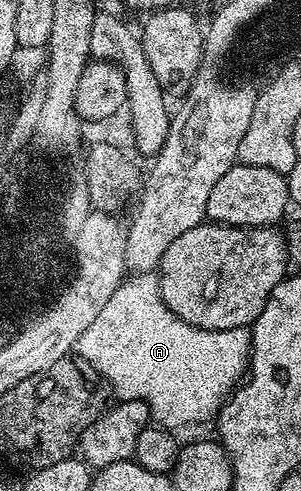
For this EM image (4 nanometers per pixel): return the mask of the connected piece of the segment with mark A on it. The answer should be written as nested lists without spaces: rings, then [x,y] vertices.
[[[138,272],[125,279],[109,299],[91,327],[79,335],[76,356],[87,359],[110,390],[118,393],[121,401],[143,401],[149,407],[149,416],[156,424],[174,431],[180,425],[212,422],[221,412],[225,398],[237,388],[246,376],[253,351],[253,338],[248,328],[200,329],[176,317],[163,303],[161,282],[153,273]]]

